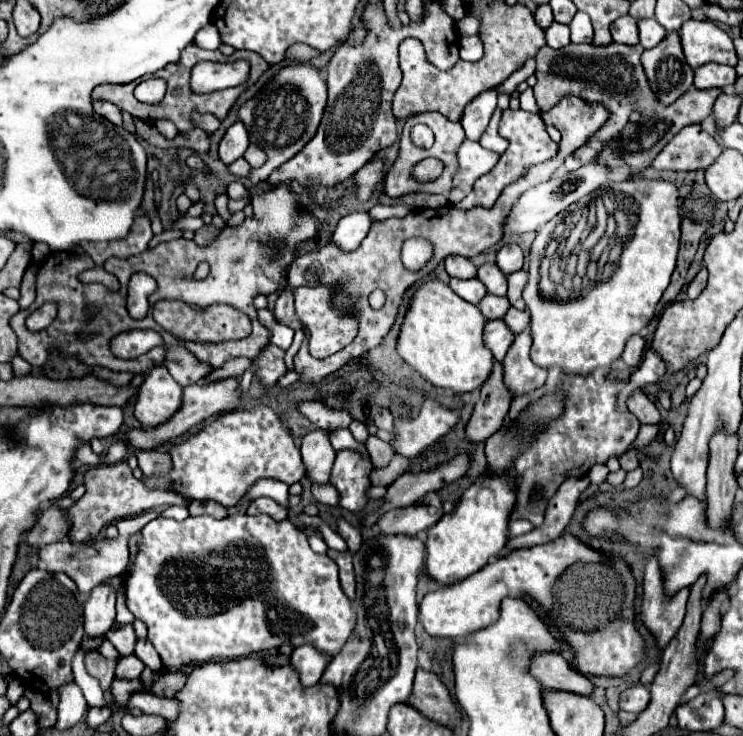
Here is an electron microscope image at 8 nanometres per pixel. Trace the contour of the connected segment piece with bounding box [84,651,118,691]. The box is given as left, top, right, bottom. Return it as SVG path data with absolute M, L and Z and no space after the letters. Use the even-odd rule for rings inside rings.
M88 651L86 657L84 657L86 671L100 681L100 687L104 691L108 691L110 685L112 685L112 681L114 681L116 661L118 659L106 659L104 655L100 655L100 651Z

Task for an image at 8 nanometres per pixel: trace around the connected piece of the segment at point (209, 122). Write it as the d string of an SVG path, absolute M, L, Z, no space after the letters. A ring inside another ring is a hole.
M206 113L206 115L200 115L198 117L198 127L204 129L206 133L214 133L218 127L220 127L220 119L212 113Z

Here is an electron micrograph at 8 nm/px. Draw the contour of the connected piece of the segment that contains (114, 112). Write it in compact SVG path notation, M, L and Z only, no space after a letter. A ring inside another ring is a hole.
M94 101L94 111L114 125L122 125L122 111L108 101Z

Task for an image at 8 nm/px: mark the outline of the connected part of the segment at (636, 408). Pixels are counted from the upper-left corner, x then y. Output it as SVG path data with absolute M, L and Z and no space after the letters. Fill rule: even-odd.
M640 391L632 393L628 399L628 409L638 417L640 423L660 423L660 411L656 405Z

